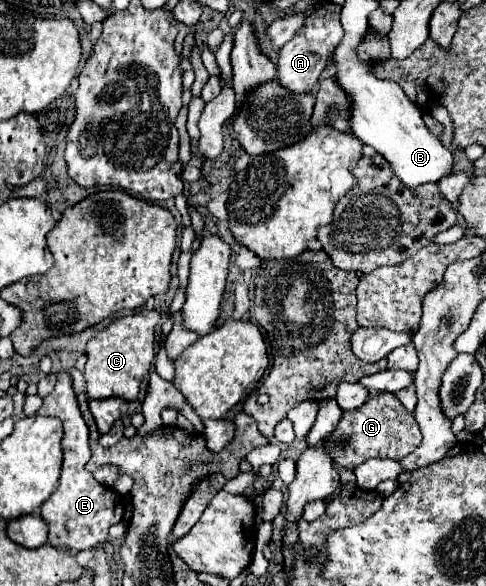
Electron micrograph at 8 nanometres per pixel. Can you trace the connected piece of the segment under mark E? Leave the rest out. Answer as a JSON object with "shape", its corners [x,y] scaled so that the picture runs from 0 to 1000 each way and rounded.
{"shape":[[[140,635],[119,638],[119,652],[111,669],[91,679],[86,696],[78,700],[86,710],[115,710],[132,724],[132,792],[123,809],[123,826],[115,840],[91,857],[86,884],[99,891],[99,925],[115,935],[165,942],[193,932],[210,932],[222,925],[222,904],[230,894],[243,894],[255,877],[255,853],[239,836],[222,836],[222,829],[206,826],[181,802],[173,802],[177,788],[185,785],[185,761],[181,761],[181,727],[165,706],[160,683],[148,662],[148,645]]]}

